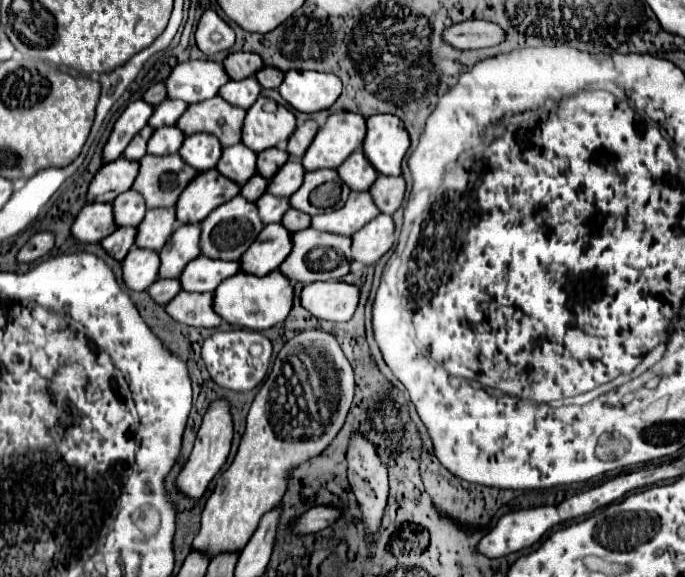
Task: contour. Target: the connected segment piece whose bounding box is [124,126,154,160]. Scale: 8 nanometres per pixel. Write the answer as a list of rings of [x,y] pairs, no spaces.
[[[150,126],[142,128],[142,130],[132,138],[132,142],[128,144],[128,148],[124,150],[124,158],[128,158],[128,160],[140,160],[140,158],[146,154],[146,144],[148,144],[152,132],[154,132],[154,128],[150,128]]]

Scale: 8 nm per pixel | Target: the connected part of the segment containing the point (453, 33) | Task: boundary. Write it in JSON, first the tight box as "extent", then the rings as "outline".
{"extent":[444,20,506,50],"outline":[[[466,20],[460,24],[454,24],[444,30],[444,40],[452,44],[454,48],[466,50],[466,48],[486,48],[496,46],[506,40],[506,32],[494,24],[484,20]]]}

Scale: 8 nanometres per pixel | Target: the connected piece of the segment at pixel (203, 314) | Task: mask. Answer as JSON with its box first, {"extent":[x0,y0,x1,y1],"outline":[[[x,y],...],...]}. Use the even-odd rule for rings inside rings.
{"extent":[166,292,222,328],"outline":[[[180,292],[180,296],[172,298],[166,304],[166,312],[182,324],[194,326],[194,328],[218,328],[222,324],[222,318],[212,308],[212,292]]]}

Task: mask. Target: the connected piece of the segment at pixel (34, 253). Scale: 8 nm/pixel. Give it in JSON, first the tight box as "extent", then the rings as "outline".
{"extent":[18,230,54,262],"outline":[[[44,230],[44,232],[36,232],[24,246],[22,250],[18,252],[18,260],[20,262],[34,262],[42,256],[46,256],[52,248],[54,248],[54,232],[50,230]]]}

